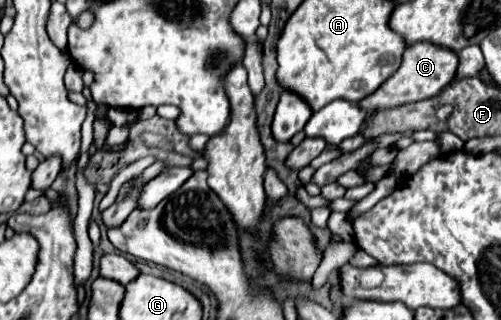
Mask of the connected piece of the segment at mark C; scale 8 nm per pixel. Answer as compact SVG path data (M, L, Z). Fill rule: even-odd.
M422 41L418 45L408 45L404 51L404 61L402 61L400 69L386 83L382 83L372 95L362 99L360 107L366 109L368 113L372 113L380 107L396 107L402 103L414 103L414 101L422 101L422 99L430 99L454 81L456 69L458 69L458 55L454 51L438 49L434 45L428 45L428 41Z

